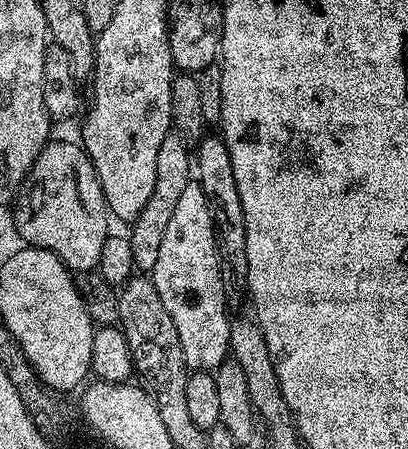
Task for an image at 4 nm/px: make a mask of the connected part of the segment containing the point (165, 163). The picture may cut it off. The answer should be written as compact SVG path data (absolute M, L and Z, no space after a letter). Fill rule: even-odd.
M176 131L170 132L160 143L160 155L156 155L156 187L152 187L152 195L148 203L144 203L144 211L140 211L137 220L132 223L134 229L128 233L131 243L135 270L143 274L153 274L156 259L160 255L160 242L164 240L164 231L172 220L172 211L176 211L184 187L192 184L192 149ZM191 175L191 177L190 177Z

